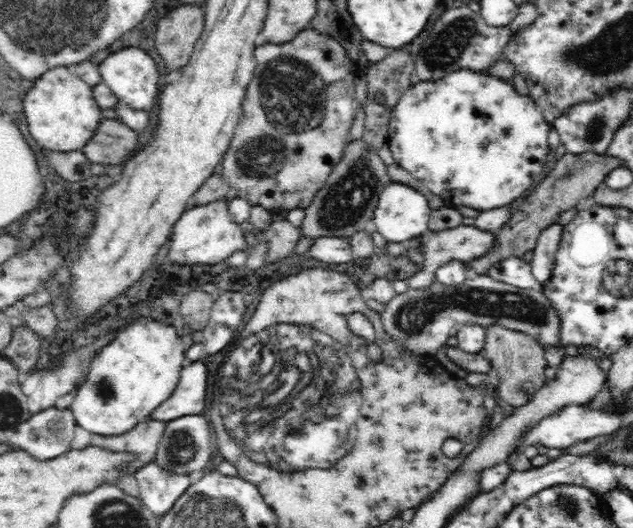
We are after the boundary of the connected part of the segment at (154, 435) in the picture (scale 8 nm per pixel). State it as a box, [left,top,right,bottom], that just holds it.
[90,419,165,474]

